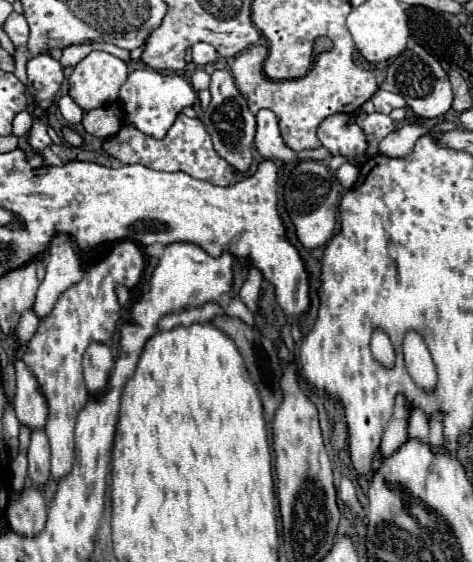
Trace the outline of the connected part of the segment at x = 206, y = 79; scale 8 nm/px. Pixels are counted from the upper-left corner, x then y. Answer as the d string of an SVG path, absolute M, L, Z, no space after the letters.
M198 69L198 71L194 71L194 75L192 75L190 83L192 83L192 87L194 87L196 91L202 91L202 89L208 89L208 85L210 85L210 75L208 75L206 71Z

